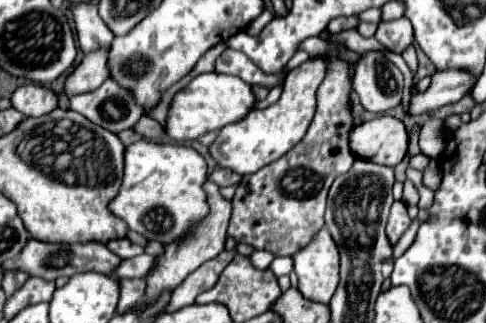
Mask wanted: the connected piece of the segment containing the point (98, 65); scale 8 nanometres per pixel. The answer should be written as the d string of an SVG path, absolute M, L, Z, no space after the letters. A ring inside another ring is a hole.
M102 49L102 53L88 53L84 55L82 63L66 77L64 81L64 93L68 97L80 95L80 93L88 93L98 89L108 77L108 51Z

